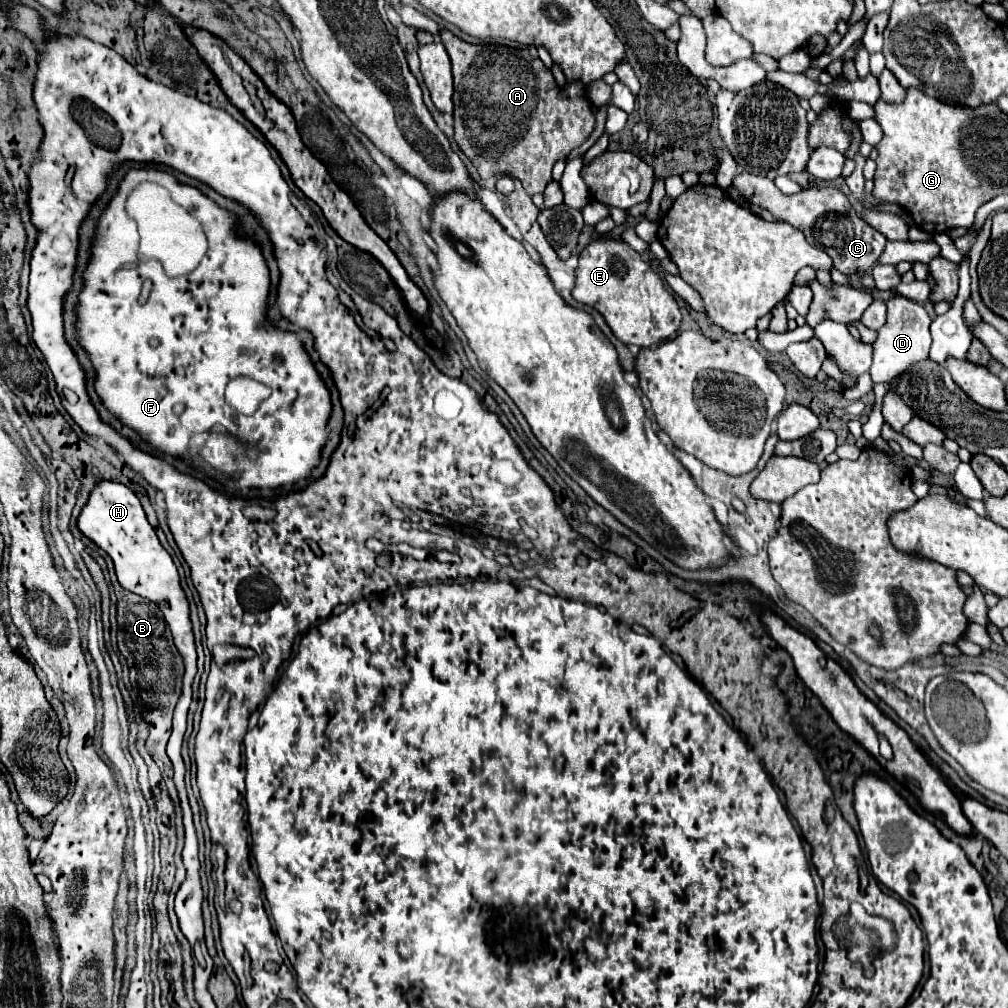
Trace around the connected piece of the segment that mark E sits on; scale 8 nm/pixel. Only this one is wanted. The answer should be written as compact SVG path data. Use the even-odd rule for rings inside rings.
M599 238L587 244L579 254L575 276L573 298L597 308L623 344L645 348L671 338L679 330L681 310L673 294L665 288L659 272L655 272L649 262L643 262L641 254L631 250L623 240Z

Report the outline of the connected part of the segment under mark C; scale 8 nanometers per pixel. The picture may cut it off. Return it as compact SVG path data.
M741 172L733 186L749 200L749 204L757 204L767 208L777 220L789 222L791 226L799 228L807 242L825 250L835 268L839 272L843 272L845 276L851 274L865 274L869 272L869 268L873 268L879 260L879 256L885 250L887 238L879 232L873 230L867 222L863 222L861 216L857 216L857 212L853 210L849 198L837 190L837 188L805 188L799 194L793 196L785 196L779 192L779 188L773 184L773 180L765 178L765 176L753 176L747 172Z

